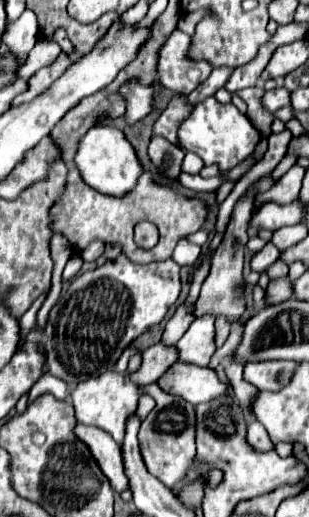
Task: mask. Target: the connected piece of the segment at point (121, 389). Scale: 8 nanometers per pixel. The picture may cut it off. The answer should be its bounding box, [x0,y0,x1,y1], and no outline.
[71,370,139,444]

